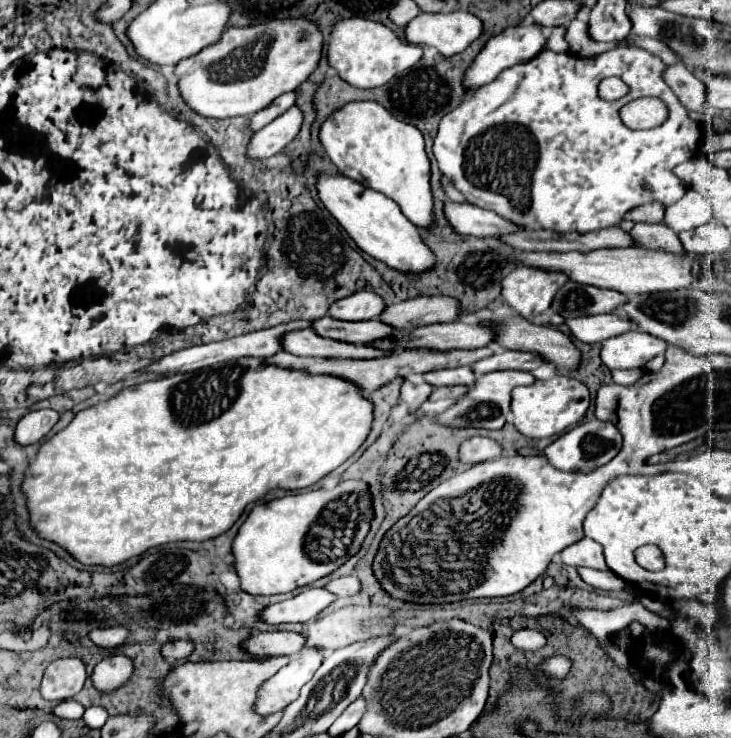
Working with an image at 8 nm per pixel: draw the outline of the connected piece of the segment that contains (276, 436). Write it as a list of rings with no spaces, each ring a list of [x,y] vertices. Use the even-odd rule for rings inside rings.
[[[239,357],[197,369],[193,373],[177,373],[161,377],[155,381],[145,381],[133,389],[123,389],[115,397],[101,401],[89,409],[83,409],[75,419],[59,431],[55,437],[45,441],[35,457],[29,463],[27,477],[23,481],[23,491],[27,495],[27,505],[31,511],[31,523],[43,539],[51,539],[65,547],[77,561],[85,565],[117,565],[135,555],[145,553],[149,547],[173,543],[173,541],[205,541],[217,537],[233,527],[249,503],[259,501],[271,489],[305,489],[323,479],[327,473],[345,463],[367,439],[373,421],[373,403],[365,399],[361,387],[353,381],[333,375],[311,375],[301,369],[285,369],[265,363],[259,357]]]

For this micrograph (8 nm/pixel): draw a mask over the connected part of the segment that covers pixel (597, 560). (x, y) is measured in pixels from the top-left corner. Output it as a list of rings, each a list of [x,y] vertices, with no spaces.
[[[583,537],[581,541],[569,545],[565,551],[561,551],[561,557],[563,557],[563,563],[571,567],[595,567],[595,569],[607,567],[601,545],[597,545],[589,537]]]

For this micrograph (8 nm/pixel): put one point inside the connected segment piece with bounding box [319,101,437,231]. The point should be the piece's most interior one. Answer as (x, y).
(366, 143)

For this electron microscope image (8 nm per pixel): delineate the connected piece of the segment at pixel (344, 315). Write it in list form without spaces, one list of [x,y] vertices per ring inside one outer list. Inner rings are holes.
[[[357,291],[331,305],[329,315],[341,321],[369,321],[377,319],[387,307],[387,301],[373,291]]]

